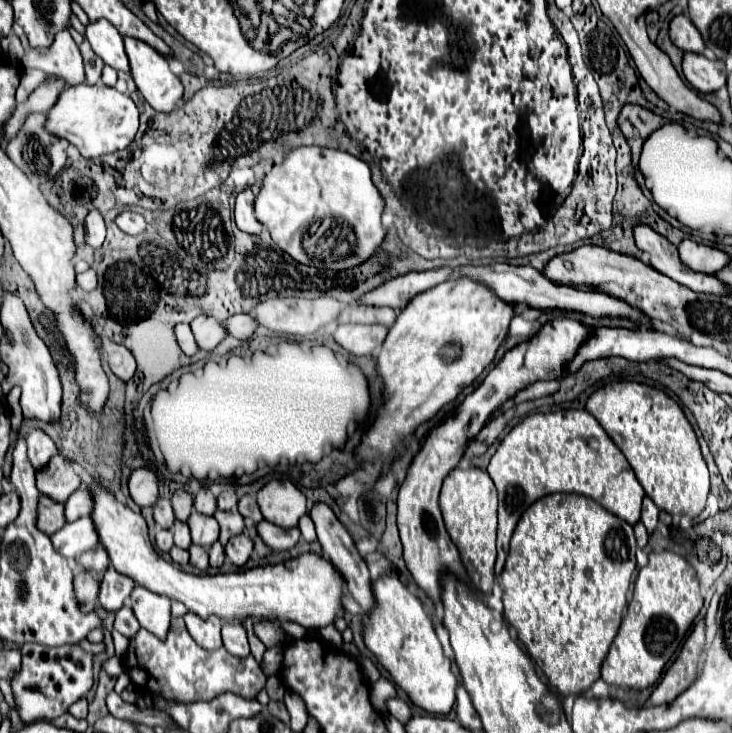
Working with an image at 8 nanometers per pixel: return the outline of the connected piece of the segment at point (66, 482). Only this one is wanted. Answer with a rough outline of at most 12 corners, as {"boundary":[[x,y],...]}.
{"boundary":[[62,456],[36,472],[36,488],[64,502],[80,486],[80,476]]}

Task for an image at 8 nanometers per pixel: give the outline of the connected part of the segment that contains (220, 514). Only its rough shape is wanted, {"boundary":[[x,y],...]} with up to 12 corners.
{"boundary":[[216,510],[220,524],[220,544],[226,544],[234,534],[242,534],[244,518],[238,510]]}

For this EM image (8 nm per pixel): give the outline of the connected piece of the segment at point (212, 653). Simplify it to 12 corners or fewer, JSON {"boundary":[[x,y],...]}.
{"boundary":[[174,618],[166,642],[130,638],[134,686],[168,702],[224,692],[254,700],[266,676],[254,656],[204,650]]}

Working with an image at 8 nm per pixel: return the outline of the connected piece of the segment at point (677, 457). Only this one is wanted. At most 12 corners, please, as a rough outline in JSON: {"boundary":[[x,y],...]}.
{"boundary":[[648,384],[588,398],[660,510],[696,518],[708,466],[680,404]]}

